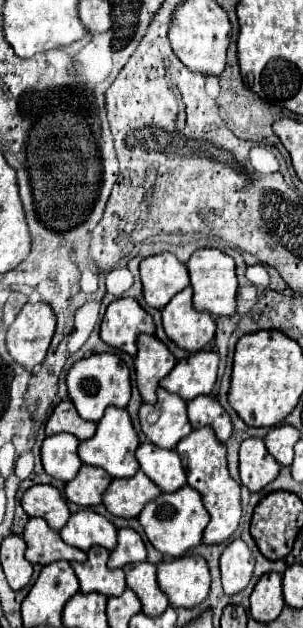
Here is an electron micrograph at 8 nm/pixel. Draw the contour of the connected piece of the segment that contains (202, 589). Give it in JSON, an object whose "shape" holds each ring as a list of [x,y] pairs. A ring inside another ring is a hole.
{"shape":[[[183,555],[157,563],[159,587],[167,593],[171,607],[197,607],[209,595],[209,567],[201,555]]]}

